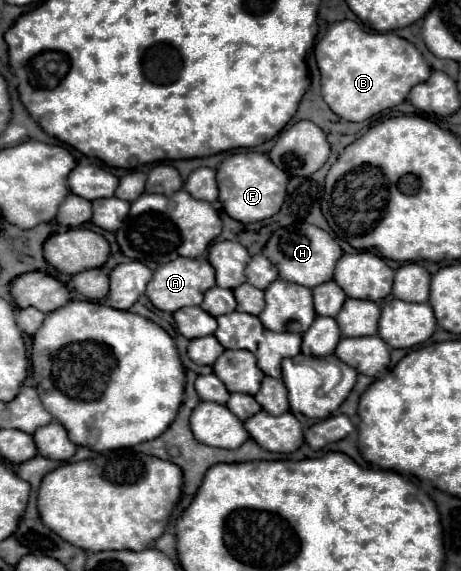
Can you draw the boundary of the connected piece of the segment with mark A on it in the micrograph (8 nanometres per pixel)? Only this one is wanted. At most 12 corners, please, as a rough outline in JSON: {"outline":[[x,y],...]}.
{"outline":[[176,257],[154,271],[146,297],[174,311],[200,305],[216,285],[206,257]]}

